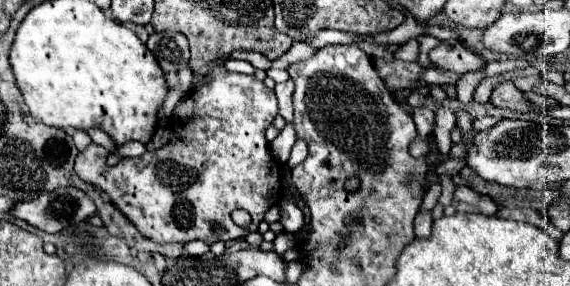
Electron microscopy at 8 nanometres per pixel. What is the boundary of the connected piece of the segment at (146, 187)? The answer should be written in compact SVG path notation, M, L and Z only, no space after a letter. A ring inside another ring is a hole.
M222 67L214 69L206 83L182 97L172 115L172 135L166 145L156 151L148 151L140 157L124 157L116 165L108 165L108 149L102 145L90 143L88 149L76 157L76 175L102 189L110 201L136 225L136 229L156 241L156 243L190 243L194 239L212 245L214 241L230 241L246 237L252 231L258 231L258 223L264 217L264 211L272 207L280 195L280 167L274 161L264 131L272 125L278 115L278 103L272 89L268 89L254 75L230 73ZM234 209L246 209L252 215L250 227L236 227L230 219Z

